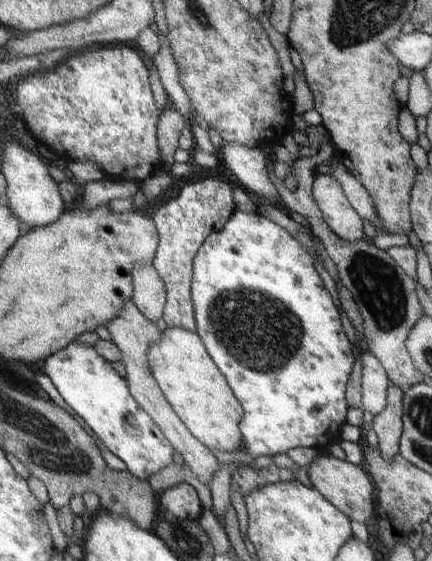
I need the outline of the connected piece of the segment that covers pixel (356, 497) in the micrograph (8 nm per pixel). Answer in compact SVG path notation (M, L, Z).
M324 454L314 458L307 465L307 473L314 488L350 519L364 524L366 521L373 522L376 515L374 484L364 467L354 465L348 460L340 460L333 455Z

